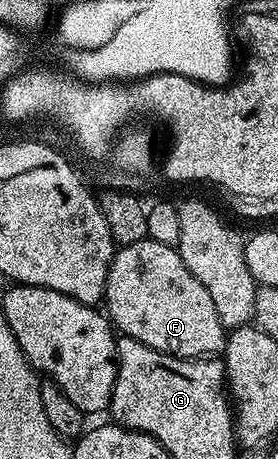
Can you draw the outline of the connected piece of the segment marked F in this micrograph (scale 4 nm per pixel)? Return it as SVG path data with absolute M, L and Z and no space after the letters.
M154 239L116 248L107 273L103 307L109 322L124 338L139 341L164 355L200 359L226 350L227 329L219 321L219 313L215 313L215 301L199 285L195 273L183 265L177 248L159 245Z

